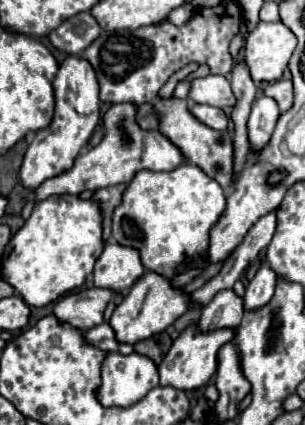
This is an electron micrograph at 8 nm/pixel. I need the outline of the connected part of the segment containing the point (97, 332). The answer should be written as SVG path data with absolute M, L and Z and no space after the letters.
M106 322L90 328L88 332L84 332L82 334L82 340L86 344L96 346L96 348L106 350L106 352L120 352L120 354L132 354L134 352L134 346L132 344L118 344L116 342L114 332L112 332L112 328Z

